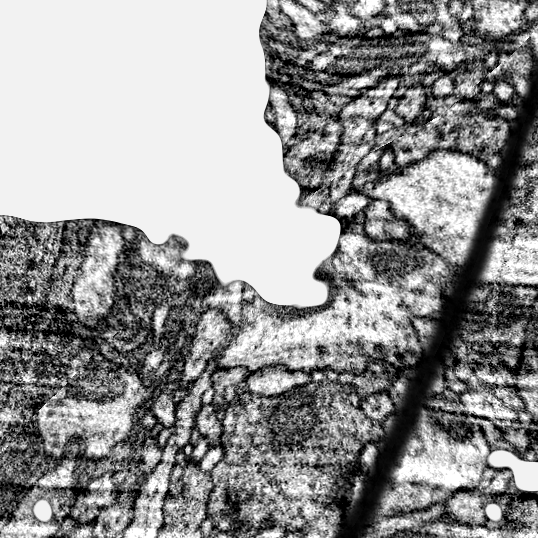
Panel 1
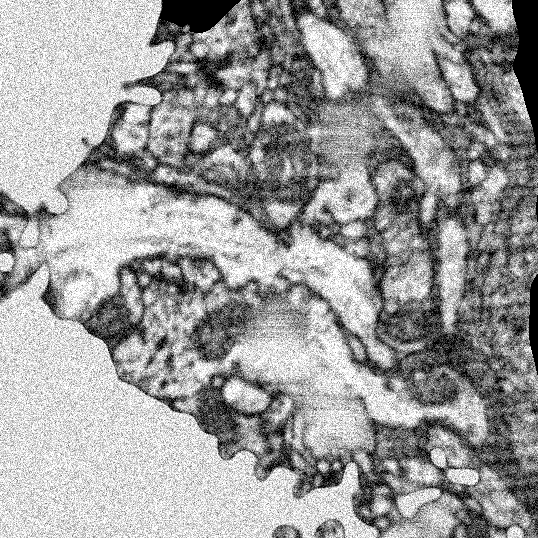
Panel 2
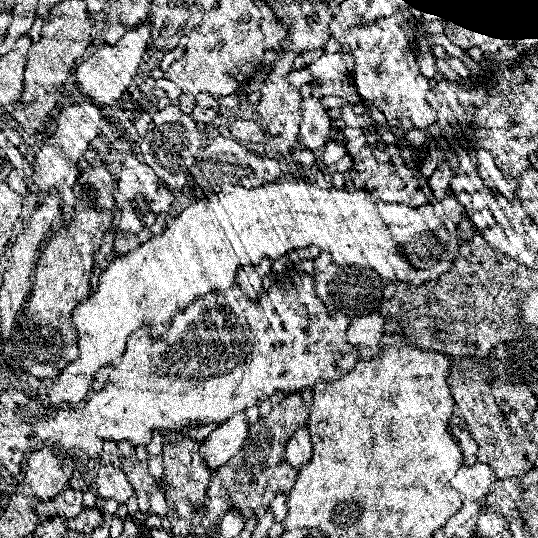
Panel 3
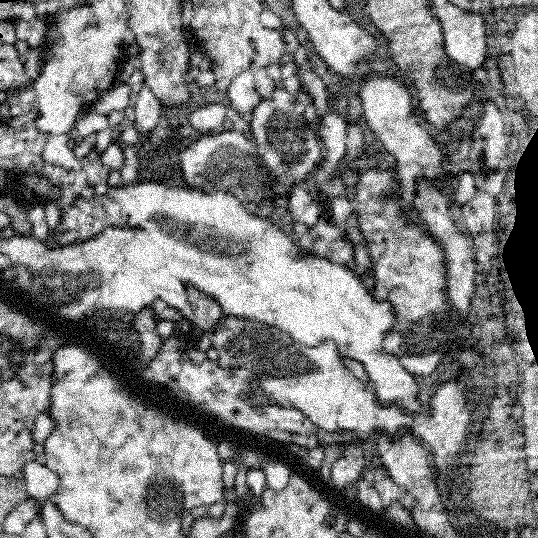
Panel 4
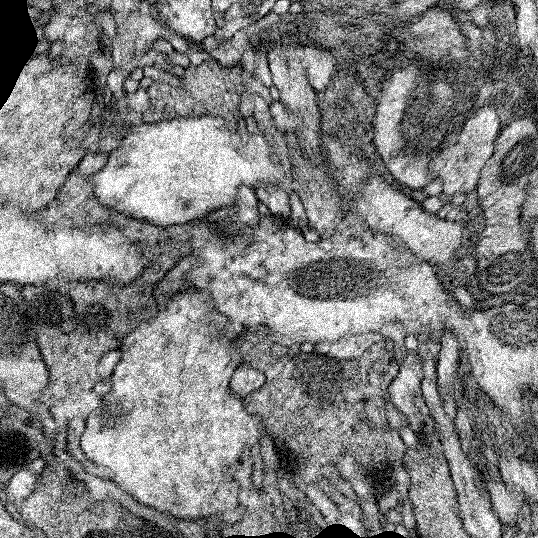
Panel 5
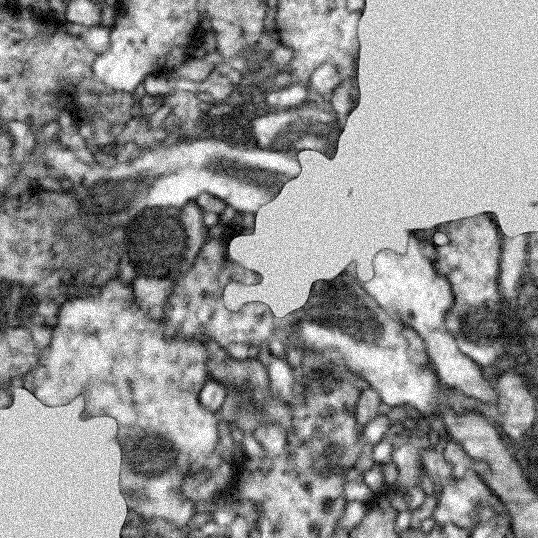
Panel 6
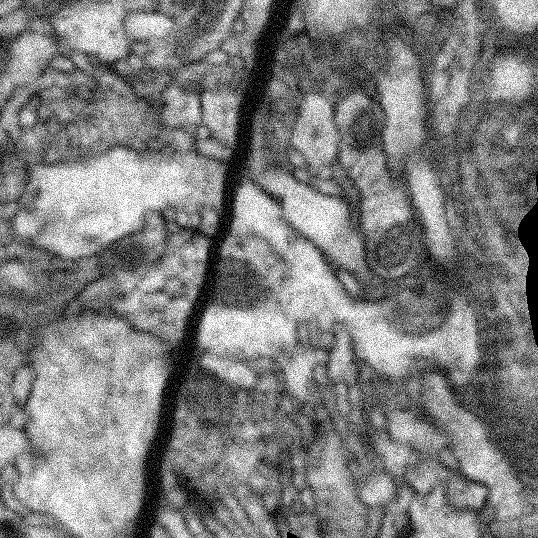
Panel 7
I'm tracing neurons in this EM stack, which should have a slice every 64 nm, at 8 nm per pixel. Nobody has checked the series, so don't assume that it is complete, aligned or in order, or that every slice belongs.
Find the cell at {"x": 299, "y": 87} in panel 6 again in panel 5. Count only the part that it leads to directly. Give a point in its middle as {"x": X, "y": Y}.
{"x": 319, "y": 64}

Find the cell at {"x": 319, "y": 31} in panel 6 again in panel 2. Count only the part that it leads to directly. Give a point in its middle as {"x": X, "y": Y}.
{"x": 226, "y": 34}

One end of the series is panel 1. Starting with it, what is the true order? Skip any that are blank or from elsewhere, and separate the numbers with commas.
1, 5, 7, 2, 3, 4, 6

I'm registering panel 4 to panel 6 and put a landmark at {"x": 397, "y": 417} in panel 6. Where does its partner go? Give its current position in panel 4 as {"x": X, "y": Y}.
{"x": 335, "y": 441}

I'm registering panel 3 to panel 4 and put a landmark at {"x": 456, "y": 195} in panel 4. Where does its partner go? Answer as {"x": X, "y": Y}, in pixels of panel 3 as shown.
{"x": 28, "y": 192}

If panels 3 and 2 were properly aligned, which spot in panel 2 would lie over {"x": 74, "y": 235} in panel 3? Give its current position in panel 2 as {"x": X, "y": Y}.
{"x": 411, "y": 233}

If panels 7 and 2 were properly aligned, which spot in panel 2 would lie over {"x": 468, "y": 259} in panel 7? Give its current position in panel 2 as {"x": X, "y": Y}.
{"x": 474, "y": 352}

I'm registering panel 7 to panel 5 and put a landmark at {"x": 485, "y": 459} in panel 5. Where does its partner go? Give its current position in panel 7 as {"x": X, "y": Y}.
{"x": 374, "y": 425}

